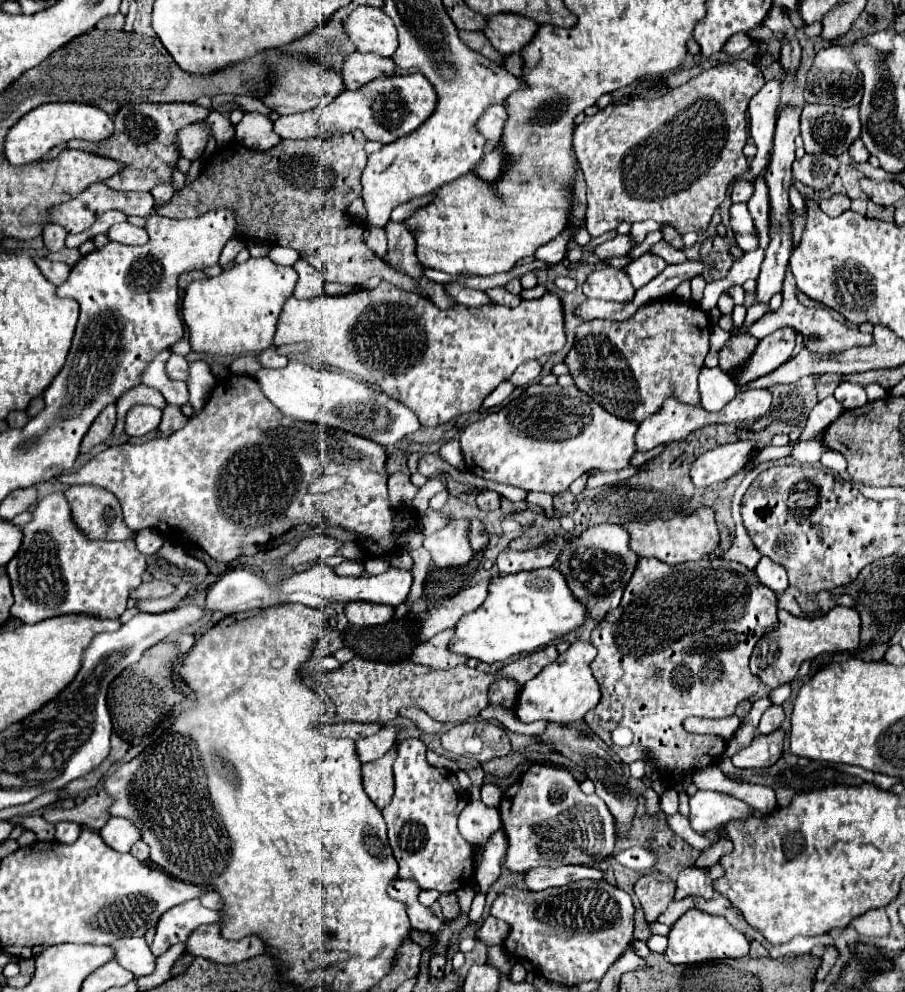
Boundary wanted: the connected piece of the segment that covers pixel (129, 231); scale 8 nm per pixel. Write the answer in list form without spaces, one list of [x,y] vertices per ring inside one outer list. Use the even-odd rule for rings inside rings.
[[[122,223],[122,225],[114,225],[108,231],[108,237],[112,241],[124,243],[124,245],[144,245],[148,241],[148,233],[140,227],[134,227],[130,223]]]

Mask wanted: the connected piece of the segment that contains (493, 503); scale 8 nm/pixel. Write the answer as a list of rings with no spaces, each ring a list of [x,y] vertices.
[[[482,491],[476,497],[476,505],[482,511],[494,511],[494,509],[500,507],[500,495],[496,491]]]

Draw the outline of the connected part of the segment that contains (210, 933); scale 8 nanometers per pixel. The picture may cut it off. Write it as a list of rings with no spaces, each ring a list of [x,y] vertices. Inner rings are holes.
[[[214,923],[194,929],[186,939],[186,951],[214,963],[240,963],[266,953],[266,945],[258,937],[228,941],[220,935],[220,923]]]

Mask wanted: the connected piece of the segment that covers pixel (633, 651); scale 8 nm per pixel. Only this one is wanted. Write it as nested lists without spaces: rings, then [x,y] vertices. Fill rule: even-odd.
[[[642,557],[624,591],[620,607],[606,613],[592,631],[592,643],[598,649],[598,655],[590,667],[600,685],[602,699],[584,715],[584,721],[622,763],[652,763],[668,789],[702,767],[718,765],[726,751],[726,741],[720,735],[688,733],[684,731],[682,721],[690,715],[712,719],[730,717],[740,701],[750,699],[758,691],[760,679],[750,673],[748,659],[758,639],[778,625],[776,611],[778,597],[774,591],[758,583],[754,571],[740,563],[722,557],[704,557],[682,565],[666,565],[654,557]],[[618,725],[632,729],[634,741],[630,747],[618,747],[612,743],[610,735]]]

